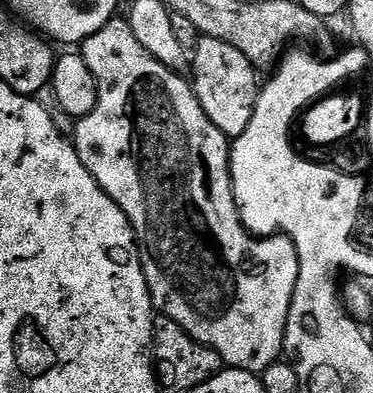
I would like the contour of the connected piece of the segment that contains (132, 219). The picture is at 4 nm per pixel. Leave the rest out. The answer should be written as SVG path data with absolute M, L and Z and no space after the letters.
M115 16L102 30L95 32L86 42L80 43L79 53L83 60L87 60L87 68L97 81L97 103L92 112L83 116L75 126L71 135L74 148L79 152L79 160L95 176L95 180L119 204L119 208L127 216L130 228L137 238L137 251L141 254L141 267L147 280L149 294L153 298L153 309L158 315L175 320L183 332L187 332L199 344L219 352L222 363L234 370L246 370L260 376L271 363L282 357L285 348L285 329L287 328L287 316L293 303L295 284L299 280L299 256L295 244L290 238L279 233L272 236L254 236L241 222L241 213L237 207L237 201L233 195L233 177L229 171L230 139L225 137L215 124L203 112L199 104L197 94L193 90L190 79L182 76L178 71L167 68L135 40L135 32L131 32L128 21L124 17Z

